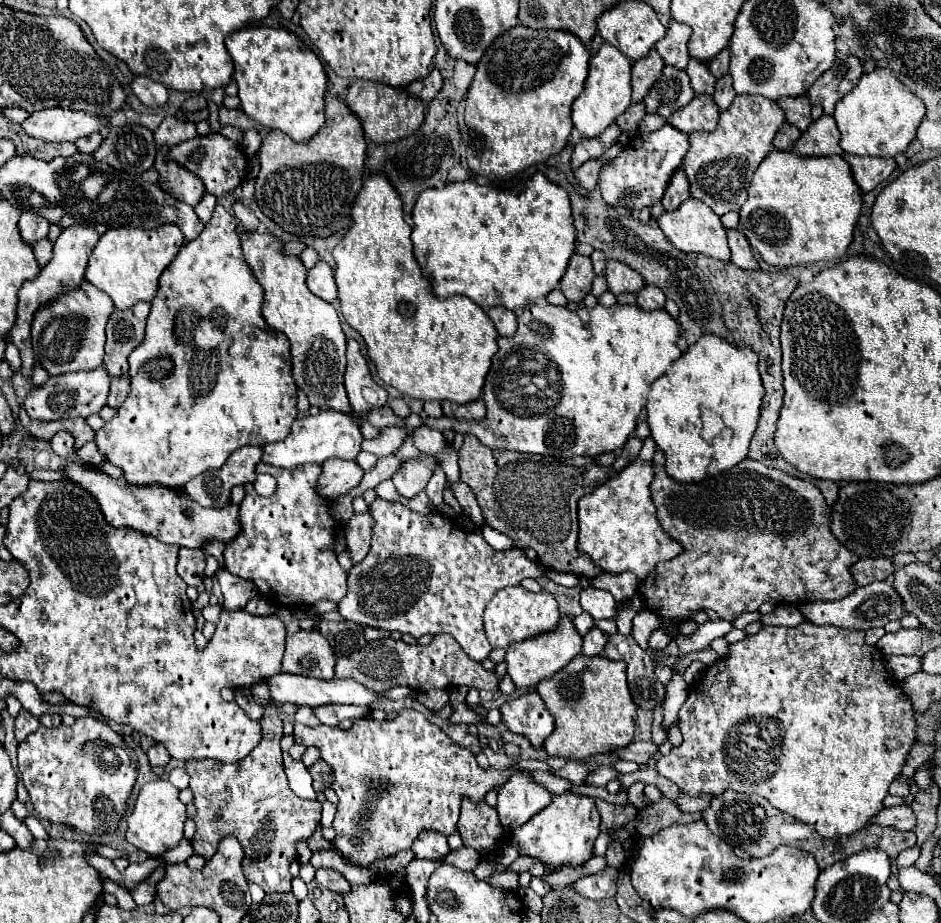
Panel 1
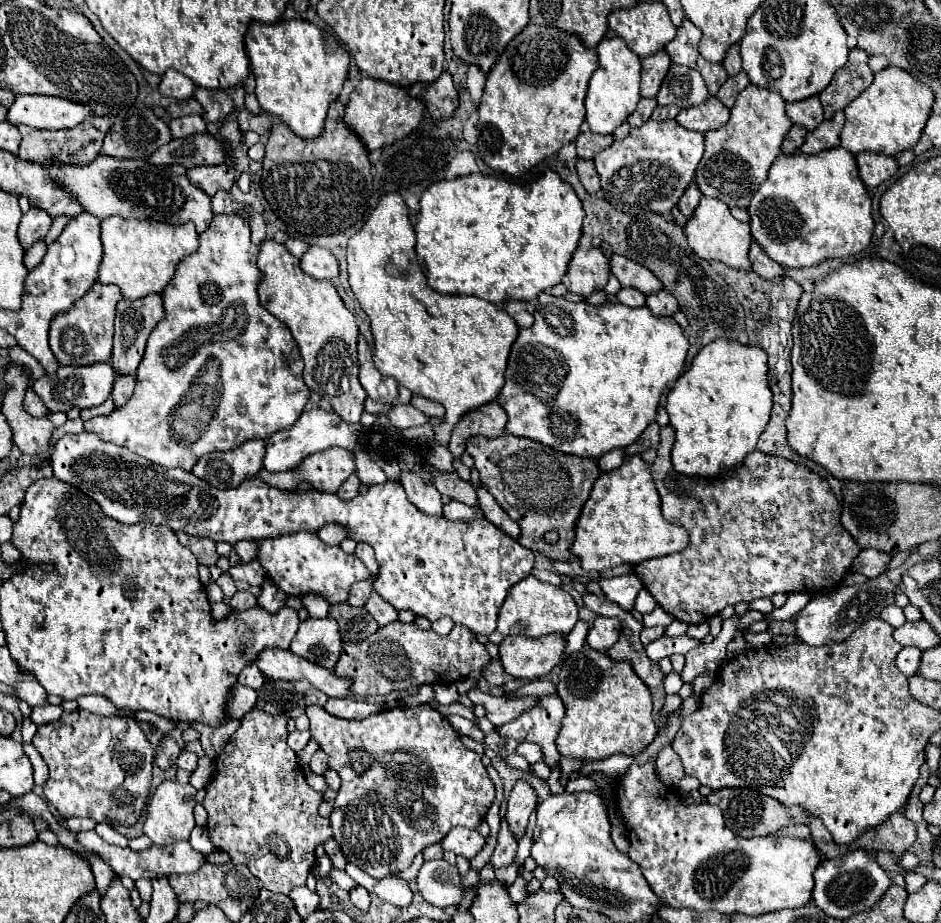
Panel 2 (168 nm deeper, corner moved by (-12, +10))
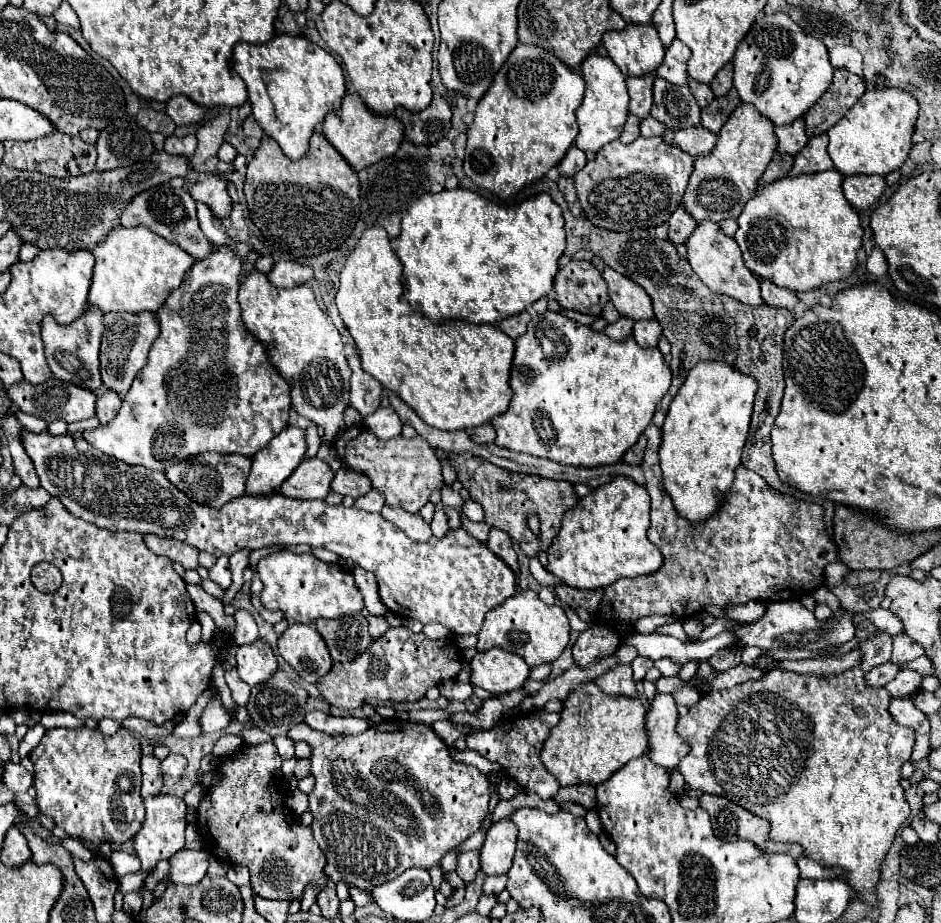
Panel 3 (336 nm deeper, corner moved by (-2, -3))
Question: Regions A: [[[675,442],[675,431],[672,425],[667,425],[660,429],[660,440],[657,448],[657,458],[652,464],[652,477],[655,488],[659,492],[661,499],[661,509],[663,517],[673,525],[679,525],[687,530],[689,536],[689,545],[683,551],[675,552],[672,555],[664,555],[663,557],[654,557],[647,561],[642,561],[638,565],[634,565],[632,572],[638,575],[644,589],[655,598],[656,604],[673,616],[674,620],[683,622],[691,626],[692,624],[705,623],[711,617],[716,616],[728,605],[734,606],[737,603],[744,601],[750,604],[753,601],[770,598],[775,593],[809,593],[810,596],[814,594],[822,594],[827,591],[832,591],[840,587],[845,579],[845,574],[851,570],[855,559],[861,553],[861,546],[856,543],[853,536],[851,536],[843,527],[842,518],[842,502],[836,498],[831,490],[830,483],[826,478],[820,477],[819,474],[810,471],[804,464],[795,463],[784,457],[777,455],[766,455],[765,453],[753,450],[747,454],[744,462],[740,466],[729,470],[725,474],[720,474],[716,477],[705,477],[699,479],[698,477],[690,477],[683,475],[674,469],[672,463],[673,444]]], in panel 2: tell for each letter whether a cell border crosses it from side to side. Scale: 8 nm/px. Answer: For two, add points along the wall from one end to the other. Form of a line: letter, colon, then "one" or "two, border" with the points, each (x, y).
A: one

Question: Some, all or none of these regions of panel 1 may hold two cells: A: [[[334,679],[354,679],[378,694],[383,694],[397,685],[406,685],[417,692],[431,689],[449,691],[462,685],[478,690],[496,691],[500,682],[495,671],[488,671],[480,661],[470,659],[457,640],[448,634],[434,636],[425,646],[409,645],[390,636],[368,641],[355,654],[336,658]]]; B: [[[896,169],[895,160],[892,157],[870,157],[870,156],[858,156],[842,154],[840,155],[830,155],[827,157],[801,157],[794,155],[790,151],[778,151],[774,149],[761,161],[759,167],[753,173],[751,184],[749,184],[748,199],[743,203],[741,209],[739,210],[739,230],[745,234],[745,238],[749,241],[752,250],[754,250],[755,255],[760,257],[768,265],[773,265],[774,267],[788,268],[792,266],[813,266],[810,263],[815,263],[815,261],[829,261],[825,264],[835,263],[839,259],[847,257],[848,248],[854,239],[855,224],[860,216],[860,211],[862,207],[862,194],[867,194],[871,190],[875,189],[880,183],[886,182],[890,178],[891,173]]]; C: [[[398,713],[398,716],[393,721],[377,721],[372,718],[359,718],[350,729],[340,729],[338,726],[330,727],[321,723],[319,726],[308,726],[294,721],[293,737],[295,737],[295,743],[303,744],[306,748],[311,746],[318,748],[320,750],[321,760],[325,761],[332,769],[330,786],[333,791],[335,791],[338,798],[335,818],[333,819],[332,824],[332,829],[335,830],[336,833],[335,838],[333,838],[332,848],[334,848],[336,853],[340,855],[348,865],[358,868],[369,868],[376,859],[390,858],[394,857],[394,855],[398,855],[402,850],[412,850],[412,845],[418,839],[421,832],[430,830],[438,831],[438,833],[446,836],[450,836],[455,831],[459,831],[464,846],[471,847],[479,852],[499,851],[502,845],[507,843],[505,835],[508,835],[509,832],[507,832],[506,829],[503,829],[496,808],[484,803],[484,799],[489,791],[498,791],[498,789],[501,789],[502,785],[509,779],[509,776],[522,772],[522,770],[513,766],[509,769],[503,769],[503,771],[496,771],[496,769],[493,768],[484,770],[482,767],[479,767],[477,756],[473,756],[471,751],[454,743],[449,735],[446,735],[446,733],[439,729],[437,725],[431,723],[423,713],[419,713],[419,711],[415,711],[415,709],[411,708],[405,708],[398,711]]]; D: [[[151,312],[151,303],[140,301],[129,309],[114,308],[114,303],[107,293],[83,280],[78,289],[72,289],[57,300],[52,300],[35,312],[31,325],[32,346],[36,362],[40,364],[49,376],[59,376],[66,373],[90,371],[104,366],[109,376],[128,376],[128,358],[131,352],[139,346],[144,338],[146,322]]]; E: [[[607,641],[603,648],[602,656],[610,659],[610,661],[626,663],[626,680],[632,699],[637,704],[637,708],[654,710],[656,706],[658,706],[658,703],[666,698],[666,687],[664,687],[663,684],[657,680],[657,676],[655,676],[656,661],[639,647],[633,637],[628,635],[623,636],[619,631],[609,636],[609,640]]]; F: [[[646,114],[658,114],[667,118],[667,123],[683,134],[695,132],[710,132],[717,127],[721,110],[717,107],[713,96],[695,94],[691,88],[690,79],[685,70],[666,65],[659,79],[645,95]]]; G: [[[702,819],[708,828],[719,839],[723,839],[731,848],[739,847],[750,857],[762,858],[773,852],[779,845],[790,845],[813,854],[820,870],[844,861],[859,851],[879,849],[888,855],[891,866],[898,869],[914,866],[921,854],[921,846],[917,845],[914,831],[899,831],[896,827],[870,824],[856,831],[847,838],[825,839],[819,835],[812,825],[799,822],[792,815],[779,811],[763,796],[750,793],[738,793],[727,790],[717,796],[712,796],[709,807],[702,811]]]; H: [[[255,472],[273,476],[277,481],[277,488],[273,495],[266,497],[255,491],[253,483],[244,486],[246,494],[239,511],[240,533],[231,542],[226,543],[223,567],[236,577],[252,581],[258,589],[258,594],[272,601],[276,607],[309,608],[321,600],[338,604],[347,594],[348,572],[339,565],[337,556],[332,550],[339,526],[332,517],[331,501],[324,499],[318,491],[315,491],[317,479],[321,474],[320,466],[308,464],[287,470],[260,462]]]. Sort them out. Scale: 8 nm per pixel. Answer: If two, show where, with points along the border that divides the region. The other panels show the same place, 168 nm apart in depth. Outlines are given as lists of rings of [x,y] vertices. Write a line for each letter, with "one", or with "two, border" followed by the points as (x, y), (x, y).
A: one
B: two, border (842, 156), (850, 169), (854, 182), (862, 193)
C: two, border (483, 802), (473, 802), (465, 797), (461, 801), (456, 822), (459, 830)
D: two, border (114, 308), (110, 312), (105, 324), (104, 365)
E: one
F: two, border (695, 94), (685, 106), (675, 110), (668, 118)
G: two, border (916, 845), (905, 848), (894, 859), (896, 865)
H: one

